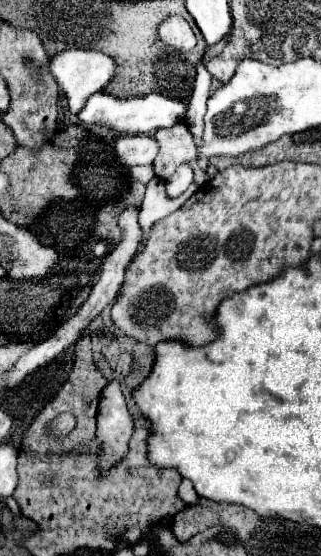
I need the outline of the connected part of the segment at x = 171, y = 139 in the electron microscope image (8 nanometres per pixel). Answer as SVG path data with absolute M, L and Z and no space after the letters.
M176 123L174 127L170 127L170 129L160 129L160 131L156 131L156 141L160 143L160 151L158 151L158 155L156 155L156 159L154 159L154 173L160 177L160 179L170 179L170 175L173 175L174 171L176 171L176 167L178 165L192 165L192 167L196 167L198 169L198 165L196 165L196 147L194 147L194 143L192 143L192 133L188 131L188 127L186 127L186 123Z

